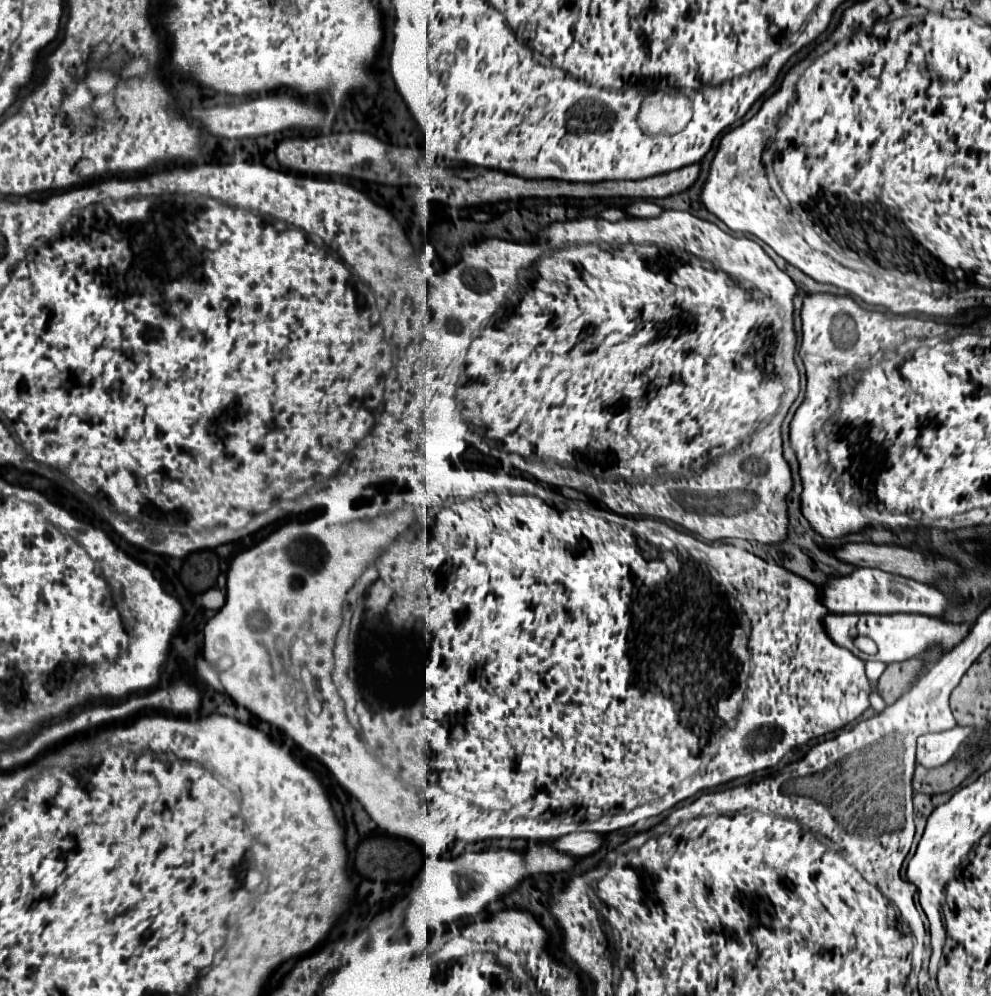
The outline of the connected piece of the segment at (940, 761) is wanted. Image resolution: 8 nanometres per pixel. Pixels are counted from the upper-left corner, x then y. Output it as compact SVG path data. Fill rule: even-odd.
M954 727L954 729L948 729L944 733L924 735L918 739L916 761L926 769L934 769L938 765L944 765L952 759L956 749L970 735L972 735L970 727Z

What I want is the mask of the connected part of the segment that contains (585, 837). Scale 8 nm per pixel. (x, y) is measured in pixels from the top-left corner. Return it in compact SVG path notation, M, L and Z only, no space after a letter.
M570 833L562 839L550 841L556 849L570 853L570 855L590 855L594 851L598 851L604 845L606 837L600 833Z

